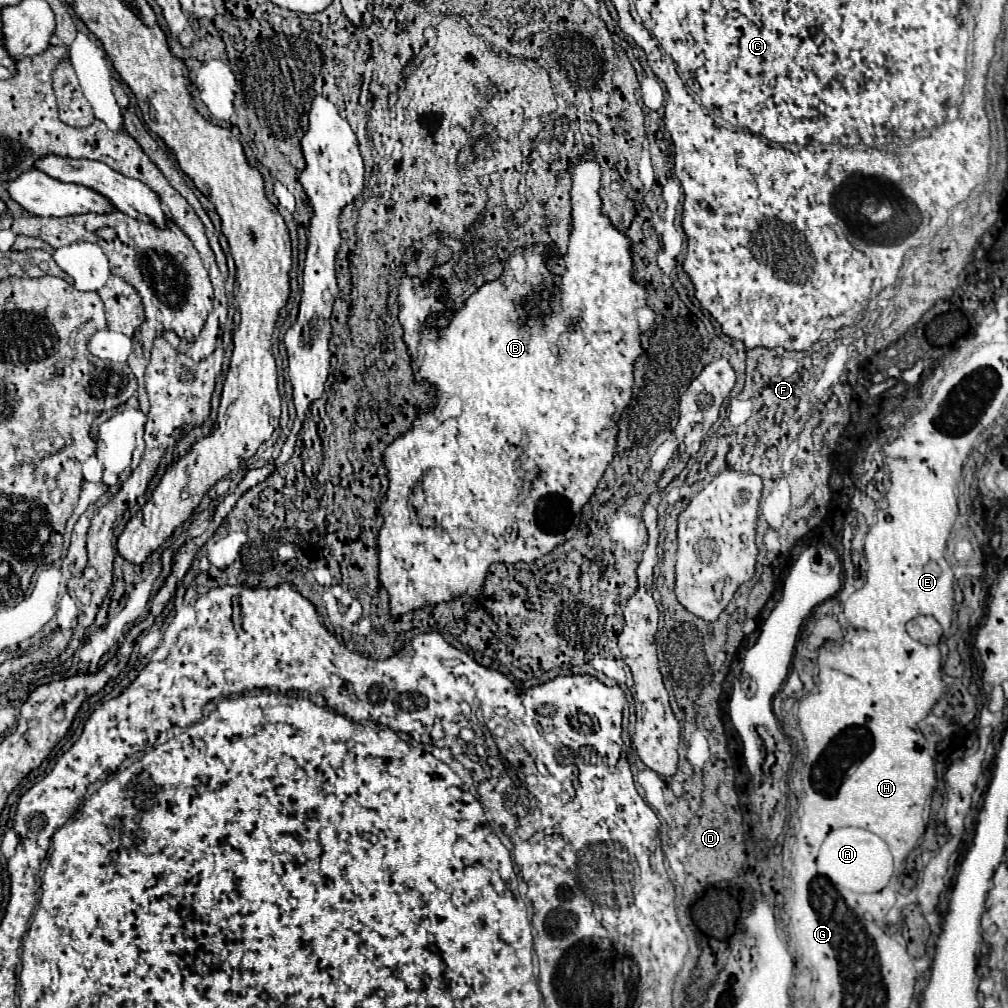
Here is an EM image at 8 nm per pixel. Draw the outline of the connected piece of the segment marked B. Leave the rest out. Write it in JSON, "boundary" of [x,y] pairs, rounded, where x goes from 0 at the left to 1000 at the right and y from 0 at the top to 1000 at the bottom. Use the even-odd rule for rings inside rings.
{"boundary":[[[588,143],[580,145],[580,151],[566,163],[566,232],[564,232],[564,242],[563,242],[563,250],[559,252],[559,260],[561,260],[561,270],[555,276],[557,282],[557,296],[549,295],[546,300],[539,298],[539,301],[524,302],[538,307],[542,311],[546,309],[547,315],[542,315],[539,325],[519,324],[517,321],[520,316],[519,302],[521,299],[529,299],[535,296],[537,288],[541,284],[547,284],[549,274],[541,264],[541,252],[539,252],[539,244],[531,242],[521,247],[515,247],[510,250],[507,258],[502,262],[501,268],[497,275],[489,280],[481,280],[471,292],[467,292],[457,306],[453,306],[445,317],[443,323],[436,325],[436,323],[426,323],[422,321],[422,315],[426,313],[436,313],[438,310],[441,310],[445,306],[445,292],[441,286],[441,278],[439,276],[426,276],[426,278],[418,278],[414,274],[400,274],[398,276],[398,286],[396,286],[396,294],[394,294],[394,302],[396,302],[396,319],[400,323],[400,339],[404,341],[404,349],[408,353],[408,365],[410,365],[410,373],[412,379],[426,379],[432,385],[432,395],[434,401],[430,407],[420,407],[414,409],[414,415],[408,421],[408,427],[394,433],[380,448],[380,460],[384,464],[384,474],[386,474],[386,484],[382,488],[382,494],[376,502],[376,508],[380,512],[380,522],[374,530],[374,554],[376,554],[376,579],[384,585],[386,589],[386,609],[390,613],[396,613],[408,605],[416,605],[424,599],[438,599],[438,597],[447,597],[455,591],[467,591],[473,593],[477,589],[477,583],[481,579],[481,571],[485,567],[485,562],[491,558],[531,558],[533,554],[545,550],[551,542],[561,540],[563,536],[566,536],[576,520],[576,504],[584,498],[584,494],[590,490],[592,480],[596,478],[600,464],[606,460],[606,456],[612,450],[612,429],[614,429],[614,417],[616,417],[616,409],[624,403],[626,395],[628,395],[628,361],[630,357],[638,351],[636,345],[636,327],[632,321],[632,306],[638,306],[642,300],[642,290],[638,286],[638,282],[630,280],[628,276],[628,250],[626,250],[626,238],[622,236],[620,230],[612,228],[606,218],[596,210],[596,194],[594,194],[594,179],[596,179],[596,167],[592,163],[590,157],[590,149]],[[572,315],[580,319],[578,327],[570,327],[570,329],[561,329],[561,319]],[[547,341],[555,341],[557,347],[557,355],[551,357],[551,353],[547,351]],[[481,389],[493,389],[491,395],[479,397]]]}

